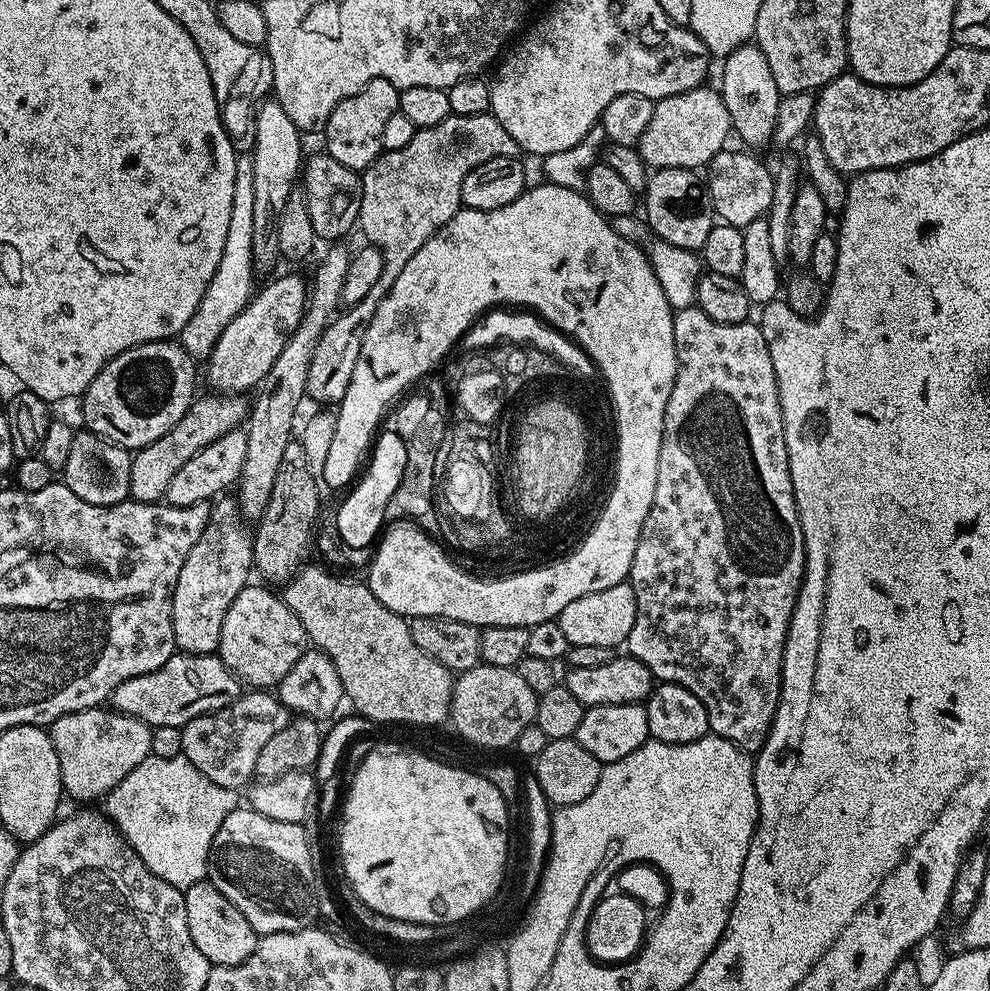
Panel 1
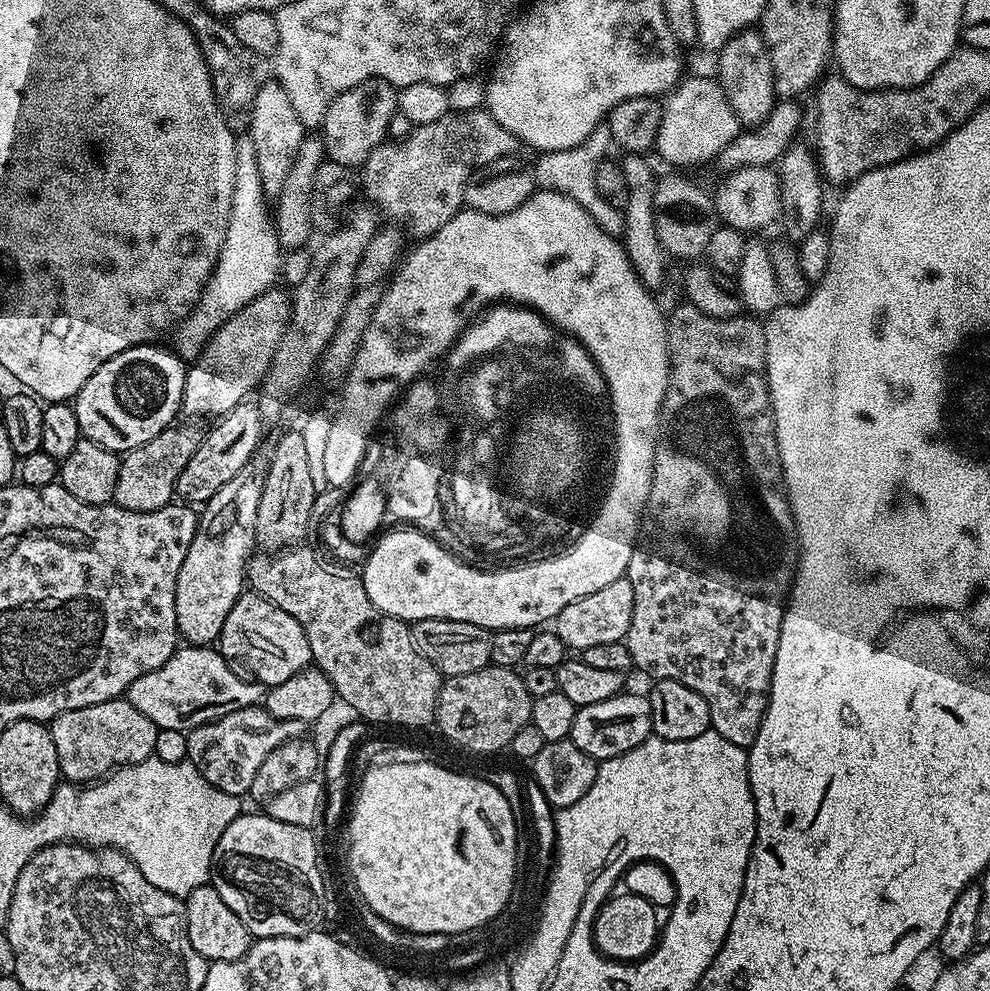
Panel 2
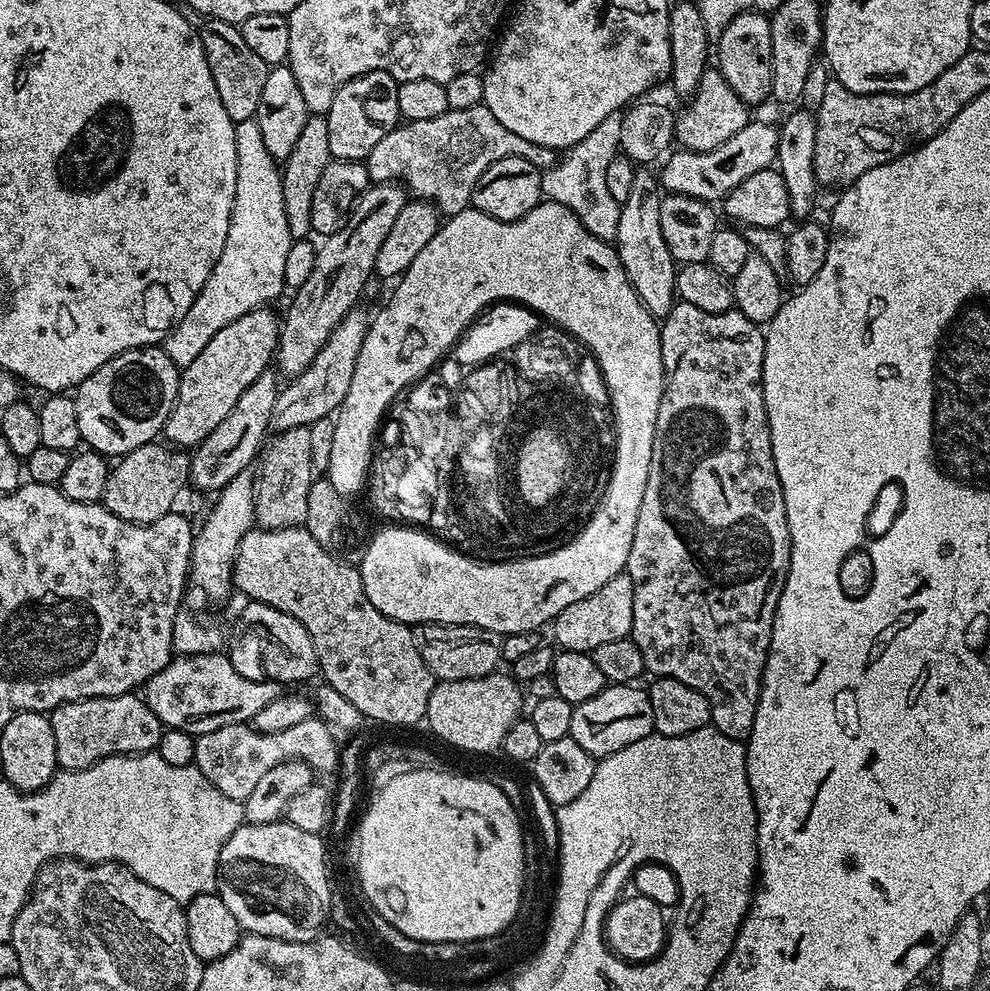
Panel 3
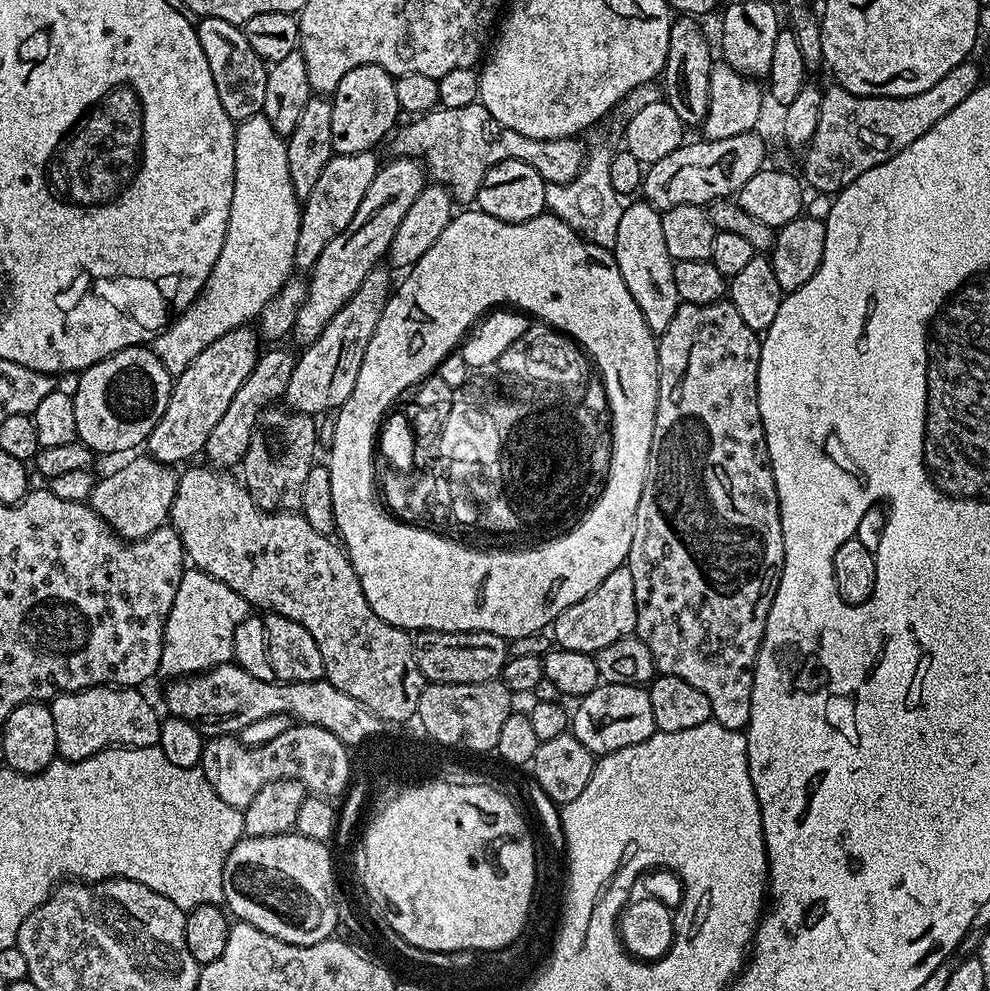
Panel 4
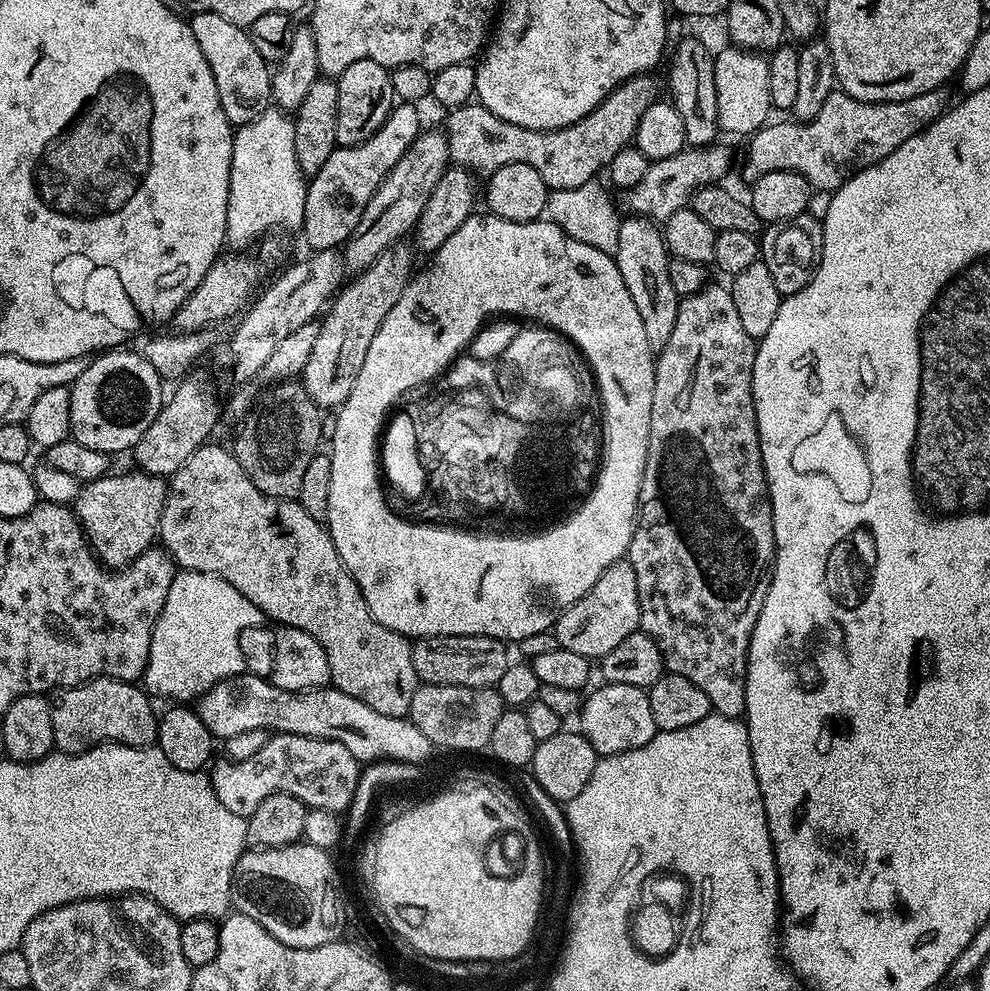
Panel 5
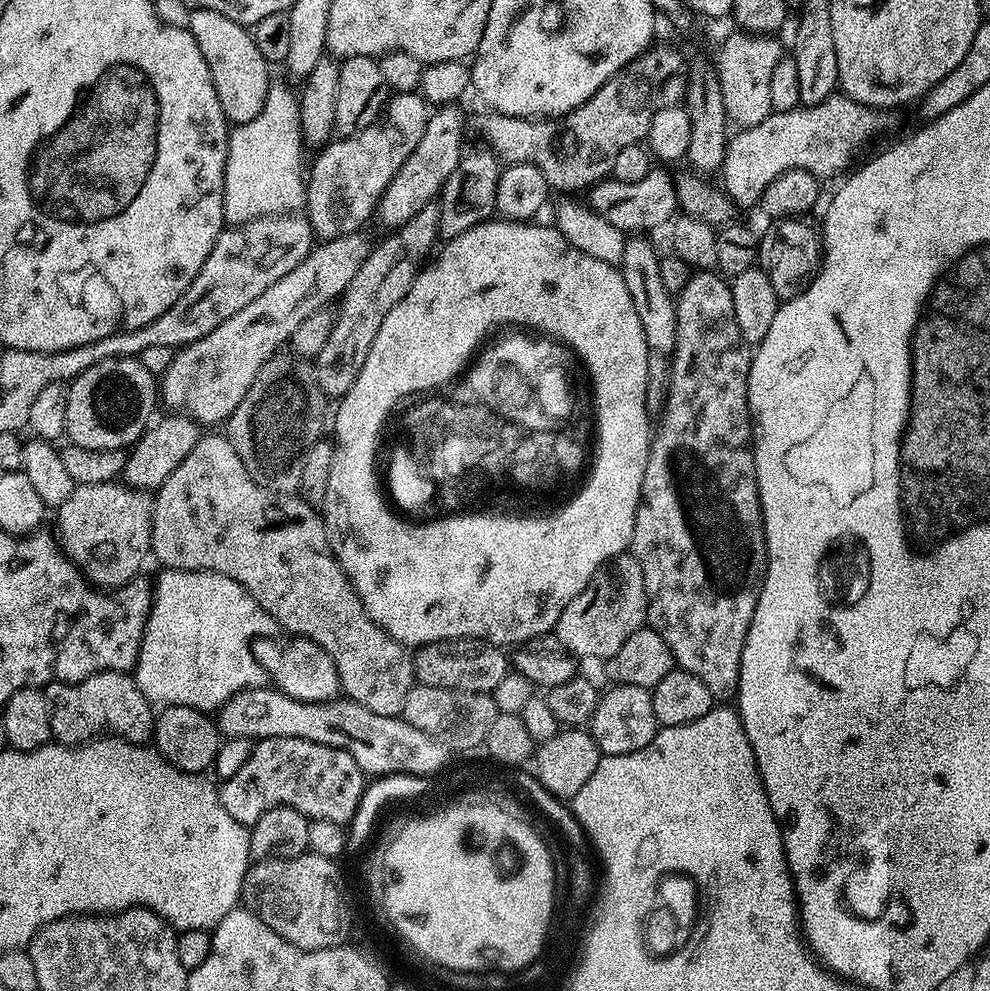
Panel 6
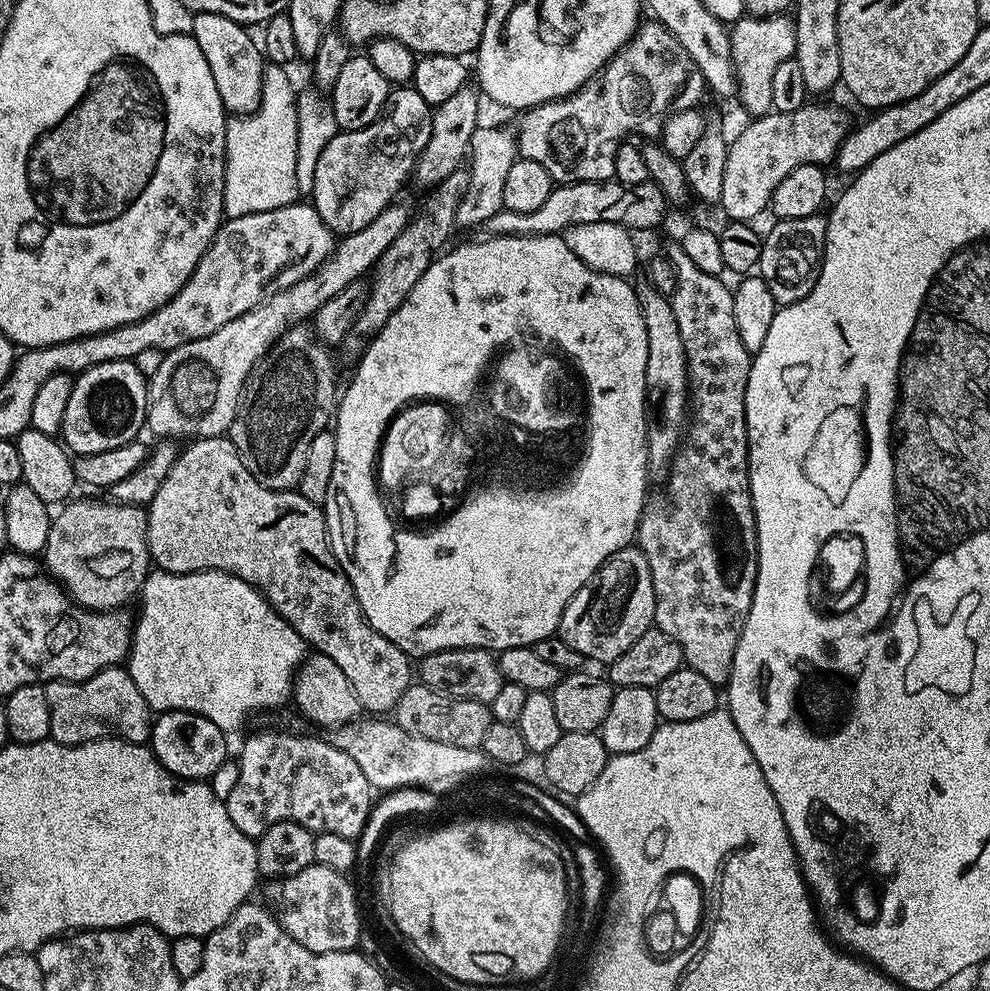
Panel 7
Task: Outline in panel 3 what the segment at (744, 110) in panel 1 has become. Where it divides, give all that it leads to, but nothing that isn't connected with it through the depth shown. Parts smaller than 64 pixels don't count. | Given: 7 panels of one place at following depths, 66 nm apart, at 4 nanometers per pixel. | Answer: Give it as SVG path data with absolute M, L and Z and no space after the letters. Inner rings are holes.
M743 12L733 18L714 40L714 60L730 88L749 106L760 104L772 95L771 19L763 12Z

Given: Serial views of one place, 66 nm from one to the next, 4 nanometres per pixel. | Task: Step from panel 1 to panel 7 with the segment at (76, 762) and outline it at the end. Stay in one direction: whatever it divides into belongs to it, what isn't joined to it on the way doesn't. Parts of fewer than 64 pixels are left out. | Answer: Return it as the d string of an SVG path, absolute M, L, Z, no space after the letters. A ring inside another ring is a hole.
M117 666L104 668L85 680L49 680L43 685L46 702L50 706L51 739L60 744L85 744L91 740L105 738L123 738L135 744L148 744L152 738L152 722L154 713L148 707L146 698L142 698L142 690L134 686L134 678L130 678L127 667Z

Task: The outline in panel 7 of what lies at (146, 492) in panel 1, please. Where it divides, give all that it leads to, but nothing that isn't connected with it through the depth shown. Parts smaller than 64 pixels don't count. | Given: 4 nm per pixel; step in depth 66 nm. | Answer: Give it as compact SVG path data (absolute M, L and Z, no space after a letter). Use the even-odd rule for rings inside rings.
M108 498L75 500L65 503L51 519L47 543L42 551L45 571L82 608L88 608L91 612L123 609L127 605L124 603L131 596L133 599L144 587L144 578L150 571L147 511L141 505L117 504Z

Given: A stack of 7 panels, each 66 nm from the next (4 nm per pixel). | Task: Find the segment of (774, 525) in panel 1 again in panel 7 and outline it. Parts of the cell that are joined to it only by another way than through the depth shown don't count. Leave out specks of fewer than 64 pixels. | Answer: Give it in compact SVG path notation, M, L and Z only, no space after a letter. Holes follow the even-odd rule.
M672 242L666 249L666 255L676 268L676 285L674 294L670 297L674 319L678 322L678 334L682 334L682 346L688 363L688 387L690 389L690 423L686 428L686 435L672 457L672 467L668 469L666 483L668 493L664 500L656 500L645 503L644 513L640 515L640 526L636 530L636 540L646 554L646 562L650 562L650 578L654 578L654 624L662 630L662 634L670 634L674 642L684 655L684 664L687 667L698 670L705 678L717 686L727 685L730 678L730 670L734 666L734 650L738 646L738 638L742 634L742 626L746 622L746 614L750 614L750 602L754 598L754 586L756 585L756 519L754 518L754 506L750 494L750 478L748 477L748 431L746 430L746 382L750 378L750 366L753 353L742 346L742 338L738 338L738 322L734 322L734 298L733 289L727 288L725 282L719 276L706 274L706 270L698 270L690 258L686 258L686 250L682 250L679 242Z

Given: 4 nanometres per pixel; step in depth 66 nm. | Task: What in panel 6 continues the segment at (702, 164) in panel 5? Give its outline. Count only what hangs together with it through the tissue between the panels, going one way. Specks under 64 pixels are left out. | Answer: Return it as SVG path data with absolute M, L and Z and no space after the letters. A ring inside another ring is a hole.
M654 166L650 169L642 182L618 182L609 178L593 184L586 192L588 207L606 218L610 226L618 226L618 230L626 234L644 234L647 228L660 228L664 223L667 225L677 215L678 205L672 182L673 173L663 172L660 168L663 167Z

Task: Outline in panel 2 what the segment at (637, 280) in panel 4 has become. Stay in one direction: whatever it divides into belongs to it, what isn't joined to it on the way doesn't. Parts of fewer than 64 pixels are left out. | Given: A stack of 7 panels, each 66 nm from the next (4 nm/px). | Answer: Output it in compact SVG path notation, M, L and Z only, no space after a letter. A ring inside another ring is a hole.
M628 154L619 161L622 174L626 174L628 187L628 207L623 217L624 234L622 243L638 278L650 290L657 290L664 284L664 247L658 242L658 230L654 230L654 190L658 172L652 169L652 164L644 154Z

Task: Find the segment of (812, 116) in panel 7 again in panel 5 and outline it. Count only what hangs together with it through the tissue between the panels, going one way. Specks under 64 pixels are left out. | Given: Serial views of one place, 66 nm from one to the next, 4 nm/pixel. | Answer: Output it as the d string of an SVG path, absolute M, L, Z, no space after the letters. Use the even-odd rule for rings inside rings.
M834 90L830 94L830 98L826 98L826 102L822 102L822 110L818 110L818 114L813 120L804 123L791 122L792 124L769 122L752 133L747 141L747 144L749 143L748 153L744 156L745 181L756 180L767 172L797 172L808 179L809 184L817 193L831 194L856 172L874 166L878 162L882 162L882 158L894 154L894 150L898 150L898 146L902 146L902 142L906 142L906 138L914 138L914 134L918 134L932 121L937 120L949 107L949 104L950 99L948 100L944 90L881 104L859 100L849 96L843 90Z

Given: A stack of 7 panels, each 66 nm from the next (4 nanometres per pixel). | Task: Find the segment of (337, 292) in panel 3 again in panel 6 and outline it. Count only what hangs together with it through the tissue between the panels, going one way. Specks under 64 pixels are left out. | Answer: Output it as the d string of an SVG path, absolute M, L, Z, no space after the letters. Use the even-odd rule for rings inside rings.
M440 106L429 115L426 130L422 134L422 142L414 146L414 154L402 162L402 170L394 174L394 182L386 186L380 204L374 213L375 219L385 224L385 229L401 228L422 206L433 203L444 189L446 178L454 174L458 166L464 144L464 116L456 106Z

